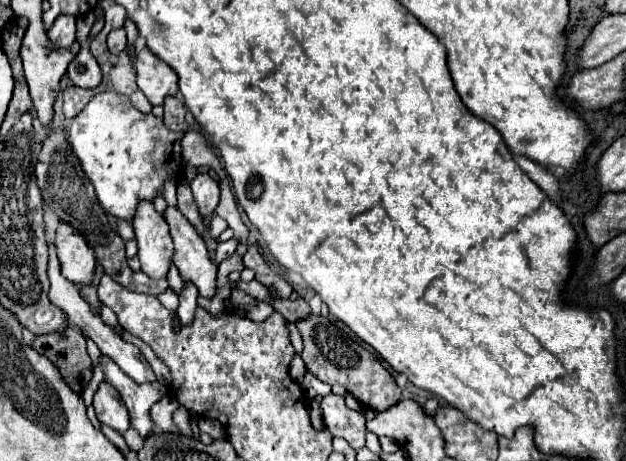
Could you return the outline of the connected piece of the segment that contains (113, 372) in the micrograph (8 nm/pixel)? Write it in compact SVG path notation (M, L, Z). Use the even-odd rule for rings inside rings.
M105 355L99 357L99 363L93 367L101 367L105 381L109 381L109 385L113 385L121 399L125 401L129 415L131 415L131 427L137 429L141 433L141 437L147 437L153 431L153 421L149 419L149 409L153 403L161 401L167 393L167 387L161 383L145 383L145 385L137 385L131 377L125 377L125 373L121 373L121 369L117 369L117 365L113 365L113 361L109 361Z

